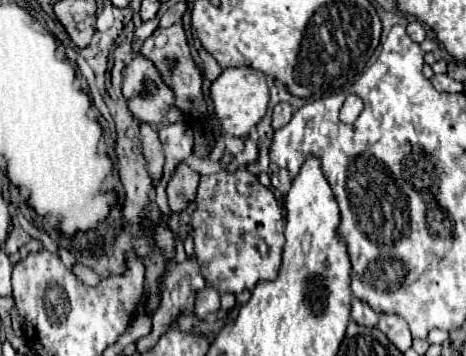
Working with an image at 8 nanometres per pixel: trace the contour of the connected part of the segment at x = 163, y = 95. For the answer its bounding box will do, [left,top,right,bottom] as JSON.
[122,55,172,125]

